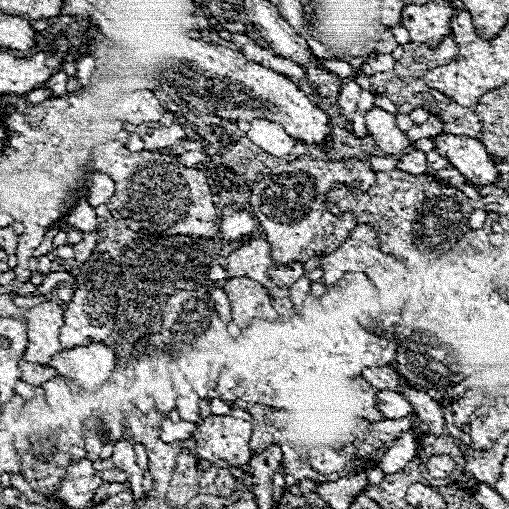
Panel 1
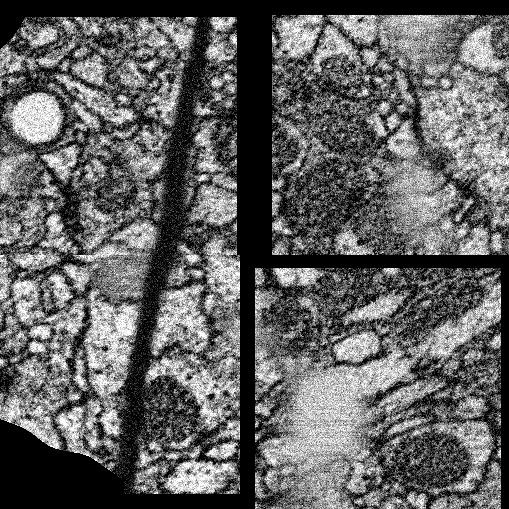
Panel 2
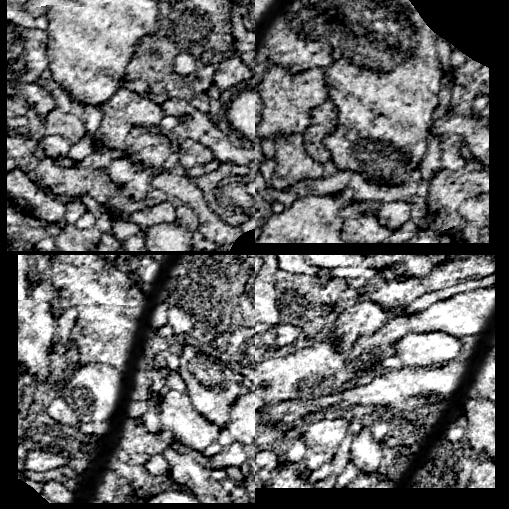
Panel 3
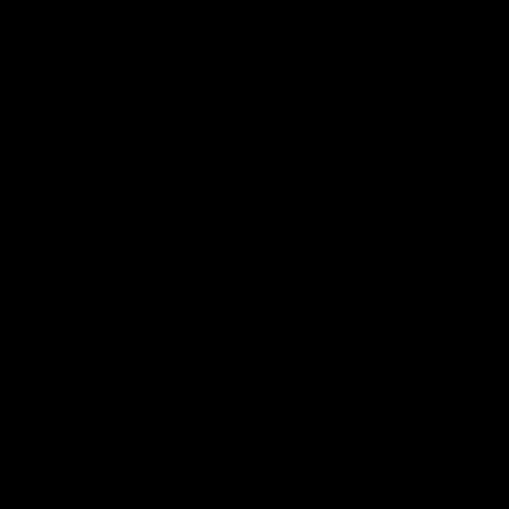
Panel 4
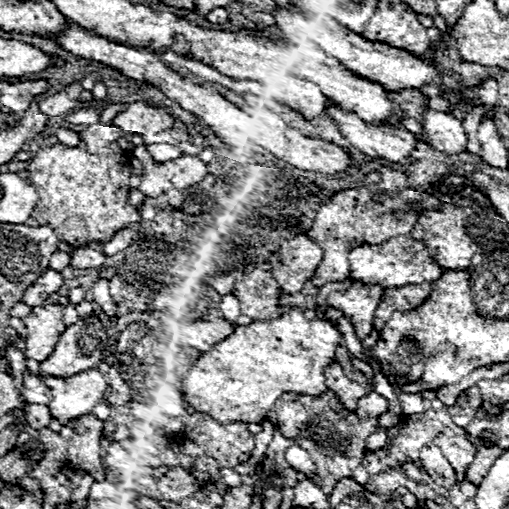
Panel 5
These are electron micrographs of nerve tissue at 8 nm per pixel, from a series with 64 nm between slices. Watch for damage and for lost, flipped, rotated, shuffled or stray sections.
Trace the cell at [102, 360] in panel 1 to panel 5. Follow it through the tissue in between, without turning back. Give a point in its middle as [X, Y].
[73, 397]

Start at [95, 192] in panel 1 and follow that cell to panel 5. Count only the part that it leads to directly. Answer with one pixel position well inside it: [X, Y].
[182, 174]

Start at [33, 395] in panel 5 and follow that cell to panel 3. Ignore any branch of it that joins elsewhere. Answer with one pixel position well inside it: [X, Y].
[234, 457]

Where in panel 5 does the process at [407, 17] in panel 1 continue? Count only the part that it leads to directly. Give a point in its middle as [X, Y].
[451, 7]

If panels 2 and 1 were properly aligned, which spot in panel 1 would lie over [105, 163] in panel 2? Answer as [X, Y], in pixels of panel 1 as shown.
[313, 461]

